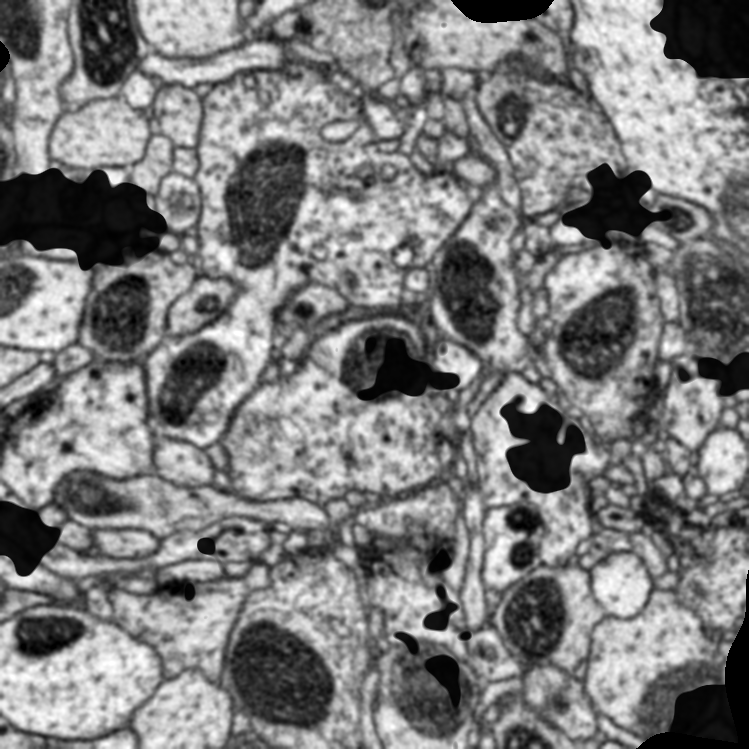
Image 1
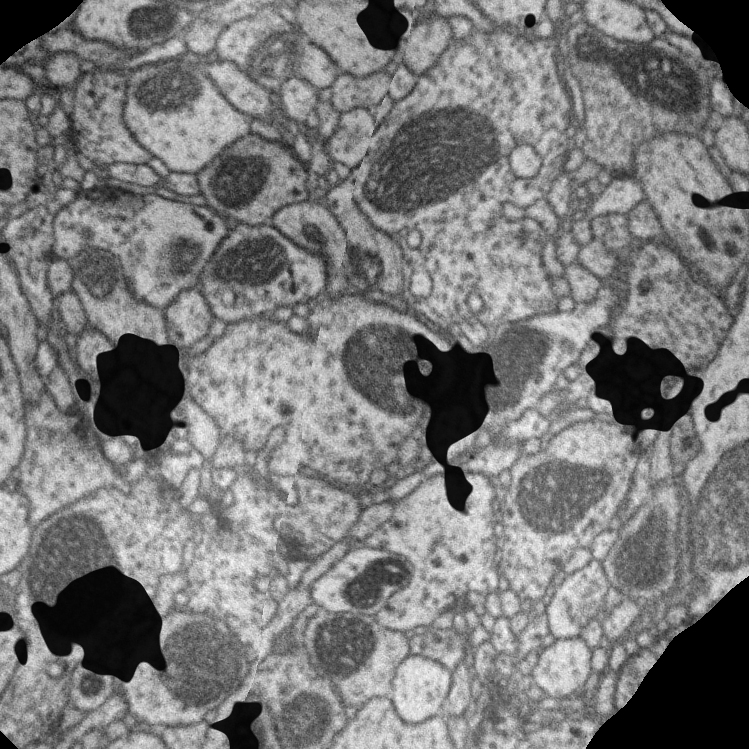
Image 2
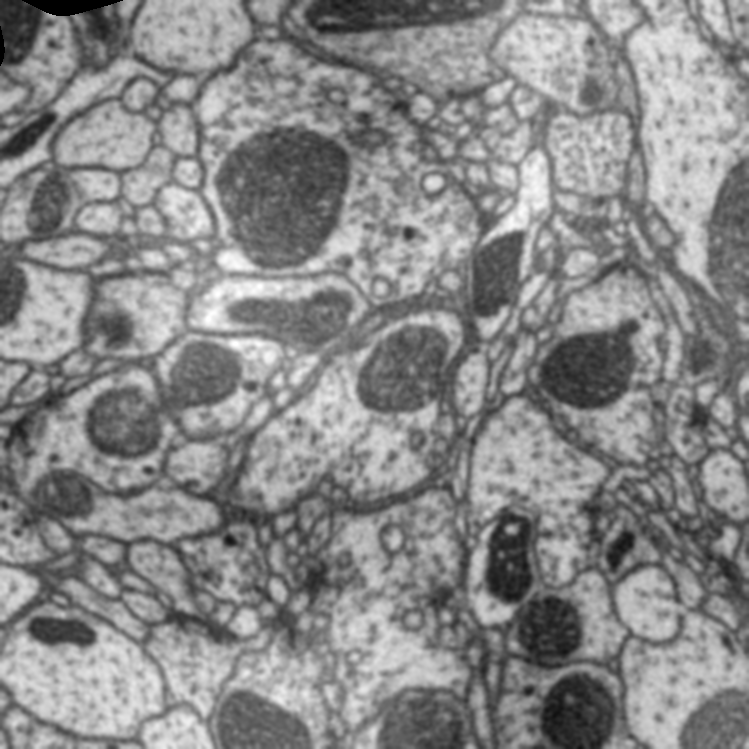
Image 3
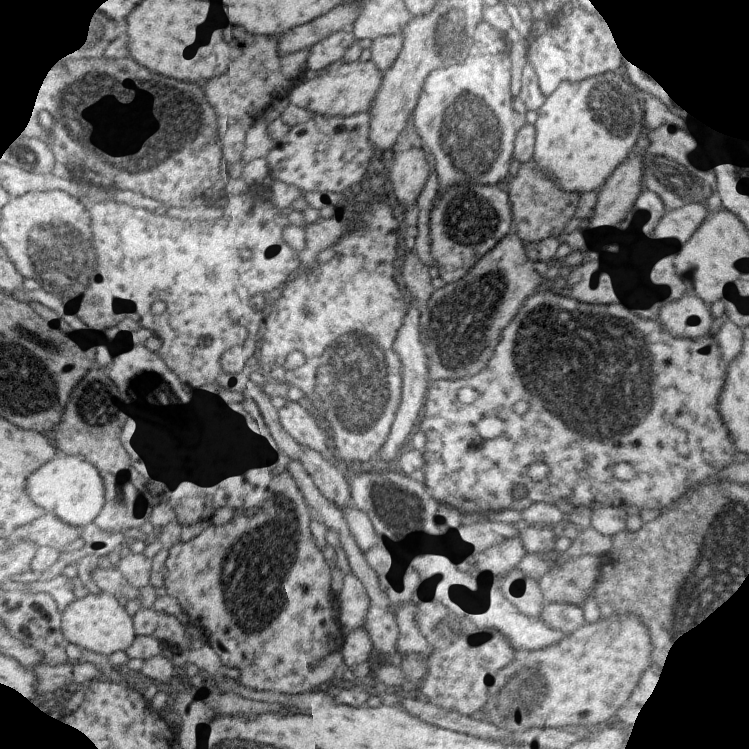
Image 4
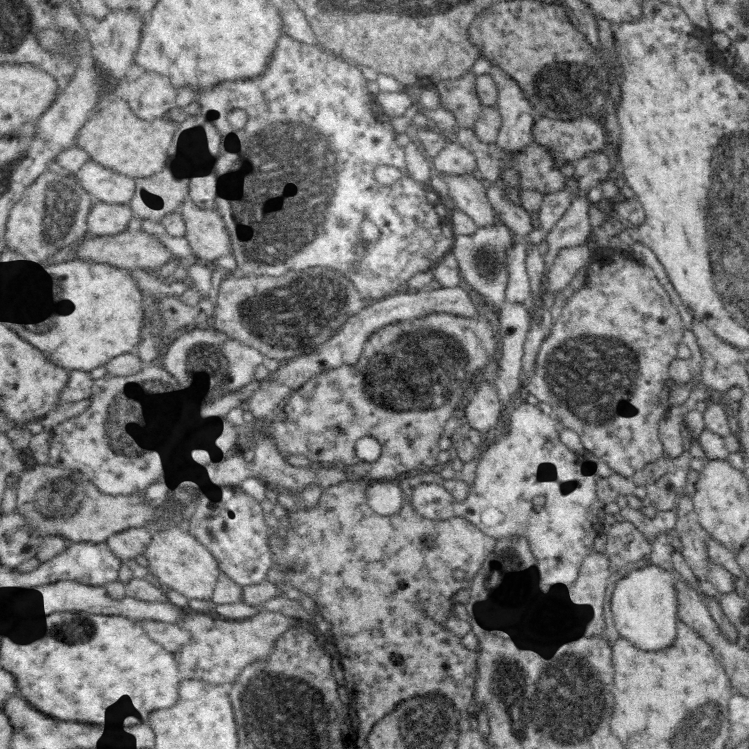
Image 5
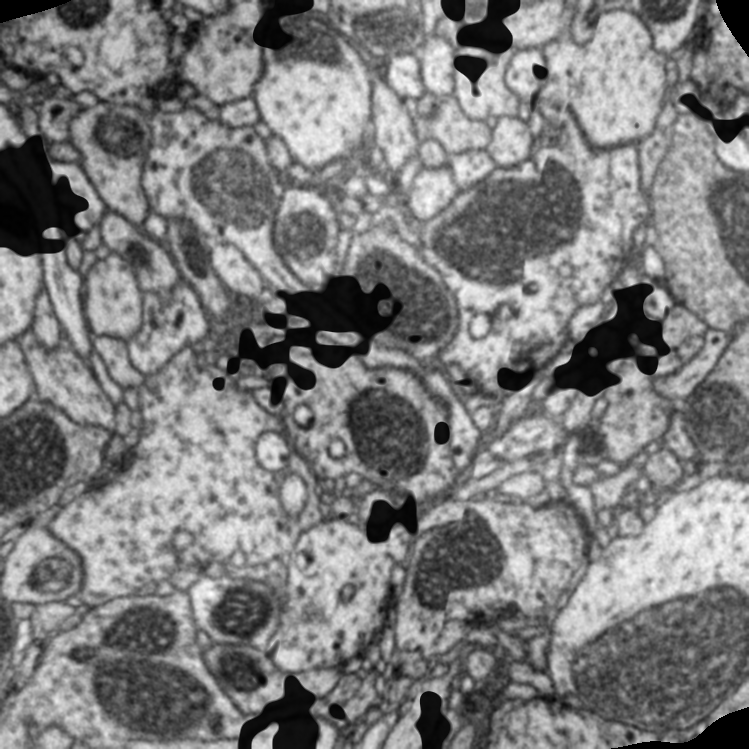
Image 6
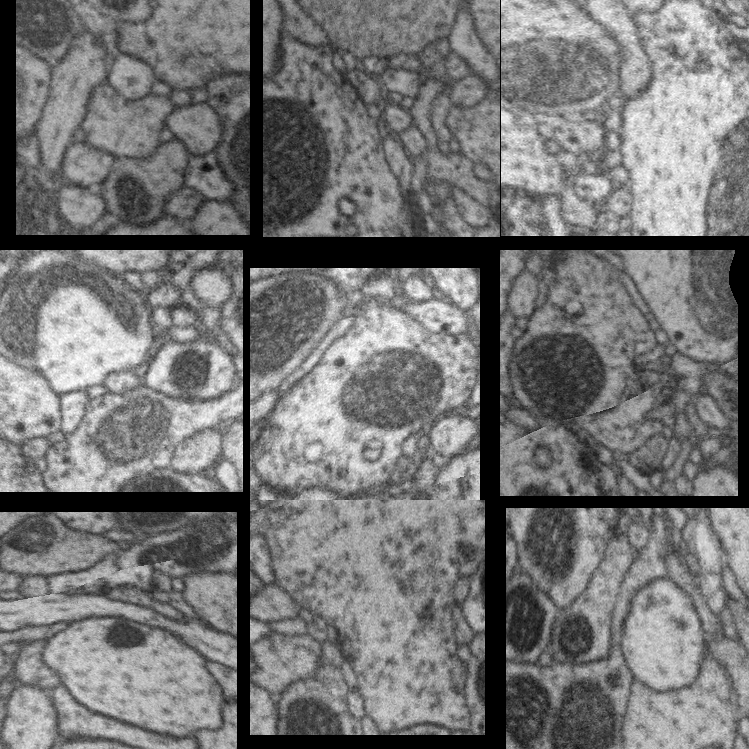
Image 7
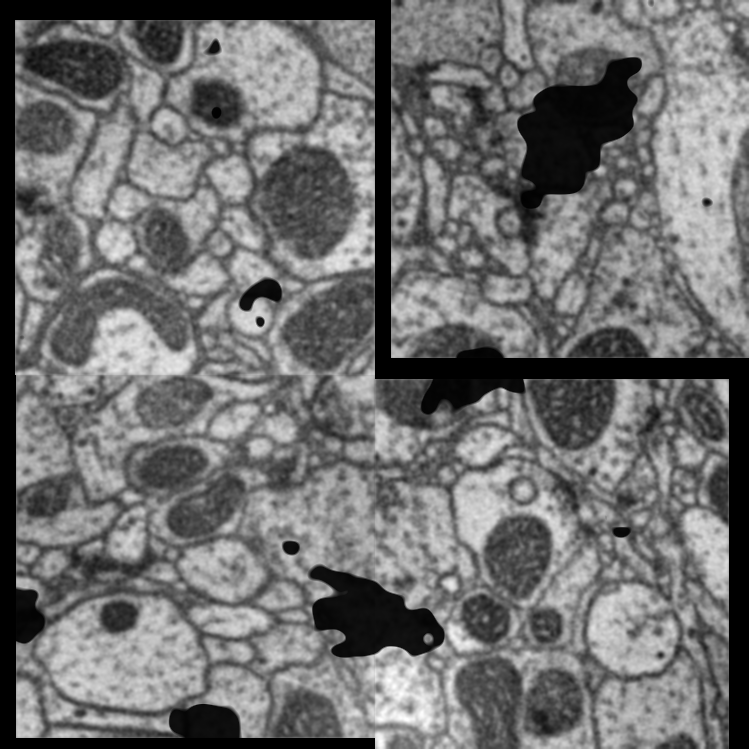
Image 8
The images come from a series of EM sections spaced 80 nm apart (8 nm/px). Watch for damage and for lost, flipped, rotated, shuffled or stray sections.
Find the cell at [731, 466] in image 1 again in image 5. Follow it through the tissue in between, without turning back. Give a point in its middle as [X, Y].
[724, 505]

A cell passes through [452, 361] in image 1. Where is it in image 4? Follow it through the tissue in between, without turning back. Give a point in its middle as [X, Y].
[294, 420]

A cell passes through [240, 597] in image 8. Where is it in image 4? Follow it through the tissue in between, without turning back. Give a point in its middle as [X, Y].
[351, 89]

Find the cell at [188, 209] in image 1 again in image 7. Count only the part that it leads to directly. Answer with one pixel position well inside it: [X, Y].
[218, 221]

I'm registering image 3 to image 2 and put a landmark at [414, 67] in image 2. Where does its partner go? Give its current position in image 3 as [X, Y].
[183, 145]

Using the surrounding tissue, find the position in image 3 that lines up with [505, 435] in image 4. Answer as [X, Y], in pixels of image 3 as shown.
[389, 218]

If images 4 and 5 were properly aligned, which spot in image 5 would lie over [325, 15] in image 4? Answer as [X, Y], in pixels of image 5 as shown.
[121, 616]

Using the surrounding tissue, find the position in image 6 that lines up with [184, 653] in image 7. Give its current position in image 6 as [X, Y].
[37, 286]

